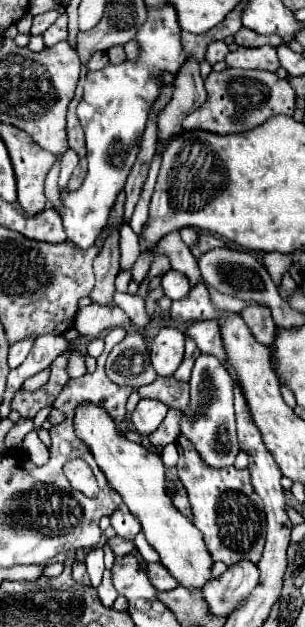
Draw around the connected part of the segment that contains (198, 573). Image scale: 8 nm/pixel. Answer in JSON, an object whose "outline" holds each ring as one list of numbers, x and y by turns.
{"outline":[[85,404,85,406,77,408,75,432,91,448,91,452,93,452,99,468,107,476,109,484,121,494,123,502,139,518,147,542,159,554,159,562,187,590,201,592,203,586,215,578,211,574,211,568,215,562,213,562,209,550,205,548,201,532,193,526,193,522,187,516,183,516,173,506,171,498,167,496,165,468,161,462,161,456,157,456,155,452,147,450,145,446,129,442,125,436,121,436,115,430,115,422,109,420,107,412,103,412,103,408,97,408,93,404]]}

